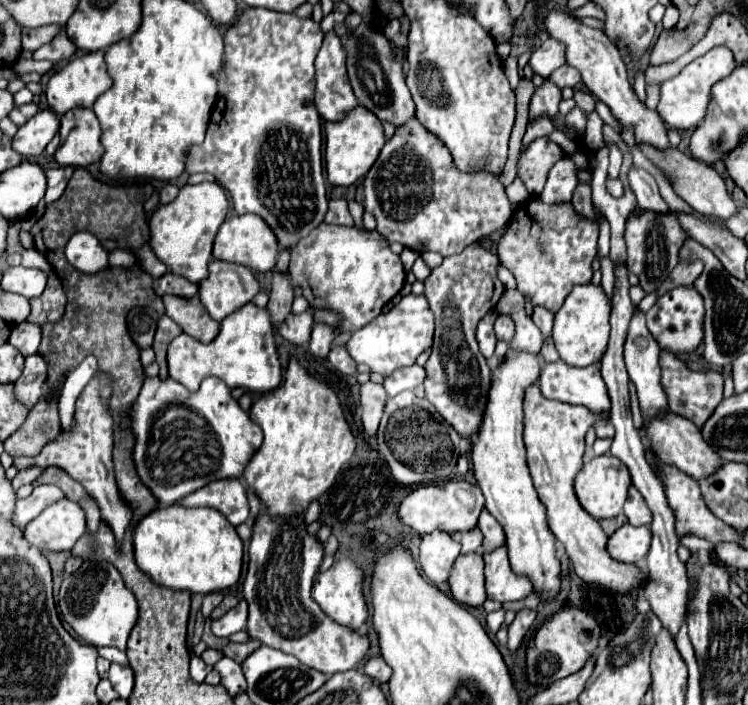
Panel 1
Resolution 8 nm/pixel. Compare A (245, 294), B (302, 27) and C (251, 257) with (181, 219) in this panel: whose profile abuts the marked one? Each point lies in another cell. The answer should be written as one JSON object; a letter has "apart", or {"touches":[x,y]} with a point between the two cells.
{"A":{"touches":[207,273]},"B":{"touches":[226,193]},"C":{"touches":[215,236]}}

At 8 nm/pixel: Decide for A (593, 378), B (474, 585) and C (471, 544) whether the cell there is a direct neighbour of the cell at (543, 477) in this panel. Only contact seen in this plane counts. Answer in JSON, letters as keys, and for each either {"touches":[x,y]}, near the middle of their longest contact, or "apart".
{"A":{"touches":[568,402]},"B":"apart","C":"apart"}

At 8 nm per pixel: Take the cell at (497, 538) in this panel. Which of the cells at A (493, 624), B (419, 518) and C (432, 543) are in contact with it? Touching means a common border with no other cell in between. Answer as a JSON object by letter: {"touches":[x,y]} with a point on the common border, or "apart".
{"A":"apart","B":{"touches":[479,517]},"C":"apart"}

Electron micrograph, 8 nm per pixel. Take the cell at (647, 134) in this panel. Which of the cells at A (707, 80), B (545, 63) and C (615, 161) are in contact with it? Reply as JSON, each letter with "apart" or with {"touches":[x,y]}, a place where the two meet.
{"A":{"touches":[662,119]},"B":{"touches":[561,44]},"C":"apart"}

